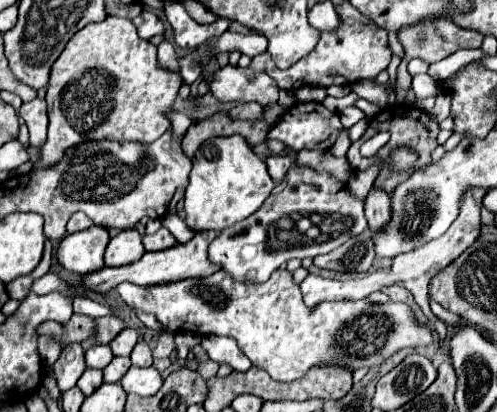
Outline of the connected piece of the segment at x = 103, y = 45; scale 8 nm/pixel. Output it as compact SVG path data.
M107 16L103 22L87 24L71 38L51 68L45 94L49 132L47 142L41 146L41 156L33 164L33 170L55 166L61 162L69 146L77 146L77 142L83 140L133 140L141 144L157 140L161 134L165 134L165 130L171 128L167 114L173 110L173 102L181 84L183 82L179 72L169 72L157 66L157 48L149 40L141 40L137 36L137 30L129 18Z

